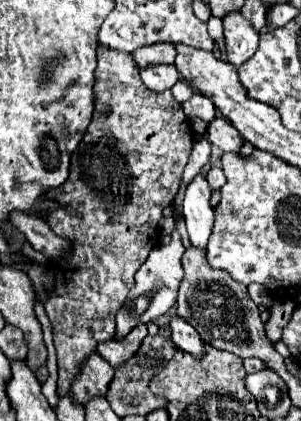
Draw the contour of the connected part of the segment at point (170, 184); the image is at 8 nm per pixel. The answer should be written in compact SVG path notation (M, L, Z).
M98 45L94 117L82 143L72 153L68 181L50 193L58 201L60 209L48 213L46 219L56 235L72 243L72 255L54 267L56 289L44 305L54 329L54 347L58 355L56 393L68 393L86 357L96 351L100 341L114 337L114 317L124 305L128 291L134 287L134 273L158 243L158 223L162 219L162 209L166 203L174 201L180 189L194 137L196 135L192 133L182 105L172 97L170 91L150 91L146 85L142 85L140 69L132 61L130 53Z

